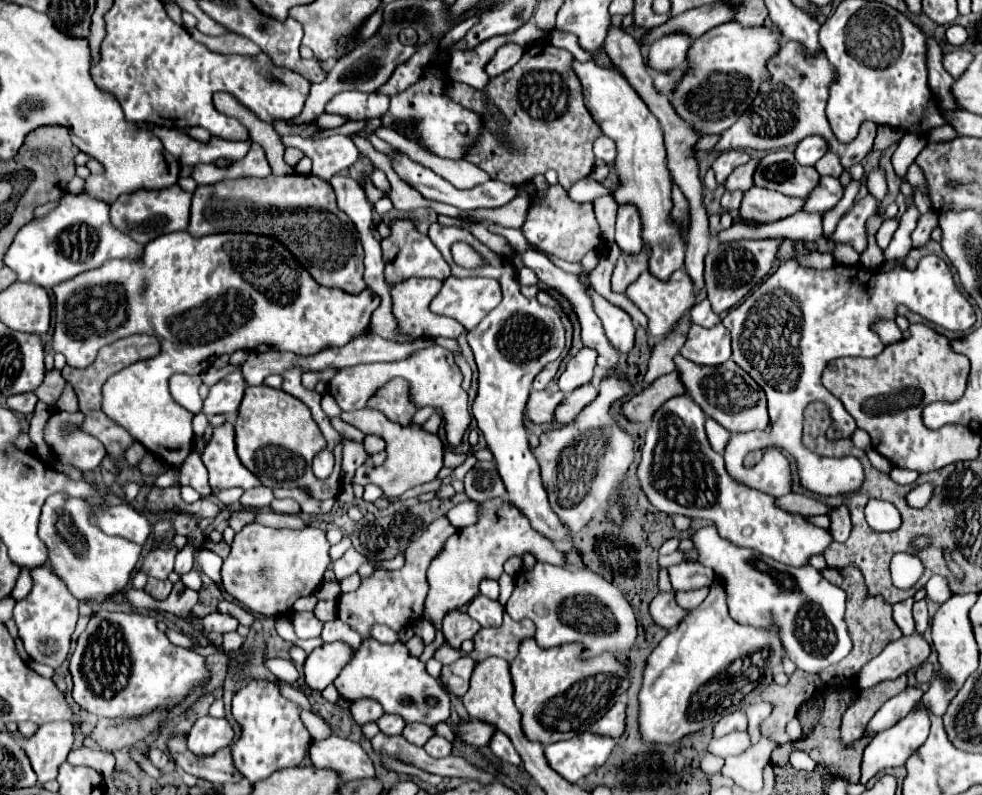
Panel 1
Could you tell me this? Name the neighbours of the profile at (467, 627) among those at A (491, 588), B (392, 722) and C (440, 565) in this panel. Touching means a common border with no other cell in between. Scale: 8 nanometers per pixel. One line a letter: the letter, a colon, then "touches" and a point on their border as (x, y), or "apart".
A: apart
B: apart
C: touches (443, 619)

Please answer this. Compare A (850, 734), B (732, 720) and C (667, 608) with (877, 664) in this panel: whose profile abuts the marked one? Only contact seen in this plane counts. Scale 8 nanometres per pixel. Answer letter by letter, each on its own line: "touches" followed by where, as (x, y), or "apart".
A: touches (882, 682)
B: apart
C: apart

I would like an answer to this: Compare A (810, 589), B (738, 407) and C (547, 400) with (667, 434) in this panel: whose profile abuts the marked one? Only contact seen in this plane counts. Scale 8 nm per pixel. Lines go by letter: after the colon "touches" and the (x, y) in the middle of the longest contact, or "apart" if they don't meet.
A: touches (755, 550)
B: touches (697, 404)
C: apart

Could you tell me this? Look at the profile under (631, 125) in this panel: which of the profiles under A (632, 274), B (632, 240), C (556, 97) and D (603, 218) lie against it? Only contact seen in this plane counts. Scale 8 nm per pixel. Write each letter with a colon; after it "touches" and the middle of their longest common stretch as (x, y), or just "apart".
A: touches (647, 257)
B: touches (639, 220)
C: touches (583, 98)
D: touches (615, 199)

